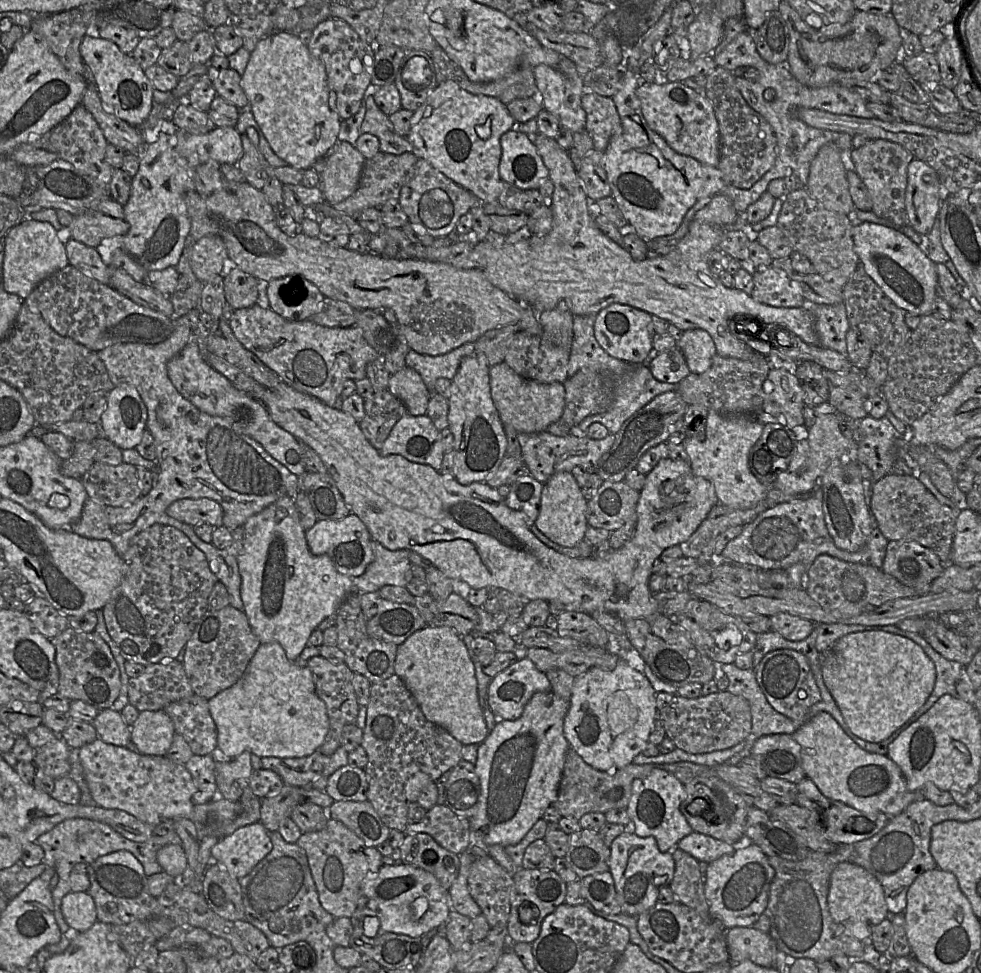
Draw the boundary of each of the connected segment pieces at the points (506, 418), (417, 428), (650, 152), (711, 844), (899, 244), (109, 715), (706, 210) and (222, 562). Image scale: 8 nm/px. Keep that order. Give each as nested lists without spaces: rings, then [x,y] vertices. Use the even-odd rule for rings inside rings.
[[[505,362],[491,366],[489,374],[492,398],[504,426],[511,426],[518,433],[539,433],[561,419],[565,407],[563,383],[526,379]]]
[[[405,414],[394,425],[378,452],[381,456],[398,454],[411,462],[427,464],[440,471],[445,450],[440,431],[426,414]]]
[[[626,71],[620,88],[612,96],[621,121],[621,133],[611,137],[604,152],[604,168],[611,196],[628,224],[643,240],[672,235],[681,225],[688,210],[694,206],[700,191],[701,163],[693,157],[674,151],[653,131],[643,117],[636,90],[645,81],[639,73]]]
[[[693,831],[678,842],[677,848],[687,852],[699,862],[710,863],[723,855],[734,853],[742,845],[741,842],[738,845],[728,844],[711,836]]]
[[[855,222],[854,250],[866,273],[900,309],[922,316],[930,314],[937,296],[938,274],[934,263],[900,228],[870,222]]]
[[[110,708],[99,710],[92,725],[98,738],[107,744],[127,747],[131,742],[131,728],[117,711]]]
[[[539,132],[529,136],[532,137],[532,141],[549,171],[548,179],[554,185],[551,204],[552,227],[545,235],[531,235],[515,243],[505,243],[493,254],[487,265],[481,270],[494,286],[524,305],[531,306],[536,312],[564,306],[574,316],[596,315],[600,310],[614,303],[629,305],[652,316],[667,320],[682,331],[695,328],[705,330],[713,339],[716,354],[725,358],[748,360],[755,354],[753,349],[746,345],[740,337],[736,338],[732,332],[730,325],[735,318],[740,316],[744,316],[747,320],[756,320],[763,326],[777,326],[807,344],[819,345],[814,318],[807,305],[799,308],[783,308],[759,303],[740,290],[725,287],[718,276],[710,271],[709,254],[718,249],[724,228],[734,224],[740,215],[729,198],[719,193],[715,195],[706,206],[695,214],[686,235],[669,253],[655,258],[636,260],[596,226],[594,215],[590,211],[590,203],[593,203],[593,200],[588,198],[568,152],[562,149],[554,139]]]
[[[194,309],[186,315],[173,319],[172,333],[158,344],[123,343],[114,344],[103,350],[97,351],[98,357],[103,361],[111,382],[118,386],[128,384],[134,386],[139,392],[146,408],[148,429],[154,439],[156,447],[155,463],[160,467],[158,480],[151,490],[141,495],[135,502],[126,506],[113,507],[105,505],[88,497],[83,506],[80,519],[70,525],[70,531],[90,539],[108,540],[120,556],[123,556],[135,535],[154,524],[163,524],[175,527],[183,532],[190,541],[201,550],[209,563],[211,571],[222,582],[229,593],[229,605],[244,611],[241,597],[241,575],[238,567],[238,556],[242,550],[244,540],[243,525],[251,516],[259,513],[283,496],[295,497],[300,490],[300,477],[291,473],[284,465],[274,459],[256,440],[241,432],[239,427],[234,427],[230,419],[211,416],[195,407],[176,390],[167,374],[167,363],[176,356],[188,343],[191,333],[199,337],[201,343],[201,326],[198,315],[200,309]],[[184,498],[209,498],[218,502],[223,509],[223,524],[231,530],[233,541],[230,546],[220,549],[211,542],[201,540],[190,524],[181,522],[166,512],[171,503]]]

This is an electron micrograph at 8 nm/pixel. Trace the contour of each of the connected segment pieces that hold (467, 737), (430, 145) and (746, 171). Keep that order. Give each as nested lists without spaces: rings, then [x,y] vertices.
[[[426,626],[398,646],[394,671],[414,696],[425,718],[449,732],[462,745],[481,744],[489,734],[479,703],[474,664],[462,637],[449,627]]]
[[[444,81],[438,84],[426,101],[413,112],[406,138],[413,146],[412,153],[418,158],[424,159],[456,184],[471,192],[482,204],[489,204],[497,201],[503,183],[506,183],[499,175],[500,138],[504,133],[514,129],[515,124],[516,120],[509,113],[507,105],[499,99],[472,94],[456,82]]]
[[[717,66],[706,76],[705,96],[711,102],[719,127],[720,162],[718,168],[726,185],[751,188],[776,160],[776,137],[770,124],[745,101],[729,70]]]

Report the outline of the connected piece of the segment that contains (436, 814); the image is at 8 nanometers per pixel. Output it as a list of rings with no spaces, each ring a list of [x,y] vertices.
[[[435,805],[418,823],[408,824],[404,834],[429,834],[439,845],[456,855],[465,852],[470,843],[469,819],[459,816],[445,805]]]

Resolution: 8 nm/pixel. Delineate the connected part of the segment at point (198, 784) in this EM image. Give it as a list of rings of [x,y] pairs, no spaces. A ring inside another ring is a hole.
[[[212,754],[193,755],[185,764],[195,785],[192,795],[194,805],[201,805],[214,800],[218,796],[215,769],[216,764]]]

